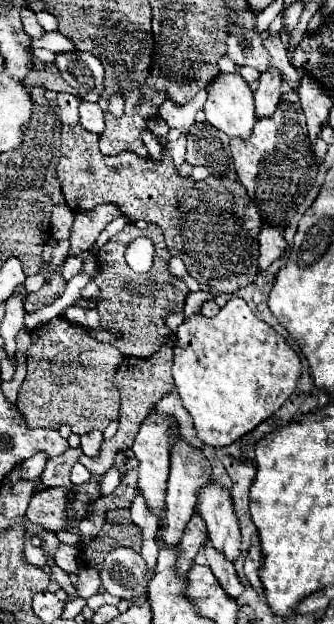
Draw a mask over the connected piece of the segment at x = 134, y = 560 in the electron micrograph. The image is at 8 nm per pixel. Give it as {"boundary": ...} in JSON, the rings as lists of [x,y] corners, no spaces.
{"boundary":[[[119,547],[111,551],[101,567],[105,591],[127,601],[147,593],[145,575],[147,575],[145,559],[141,557],[141,553],[129,547]]]}

